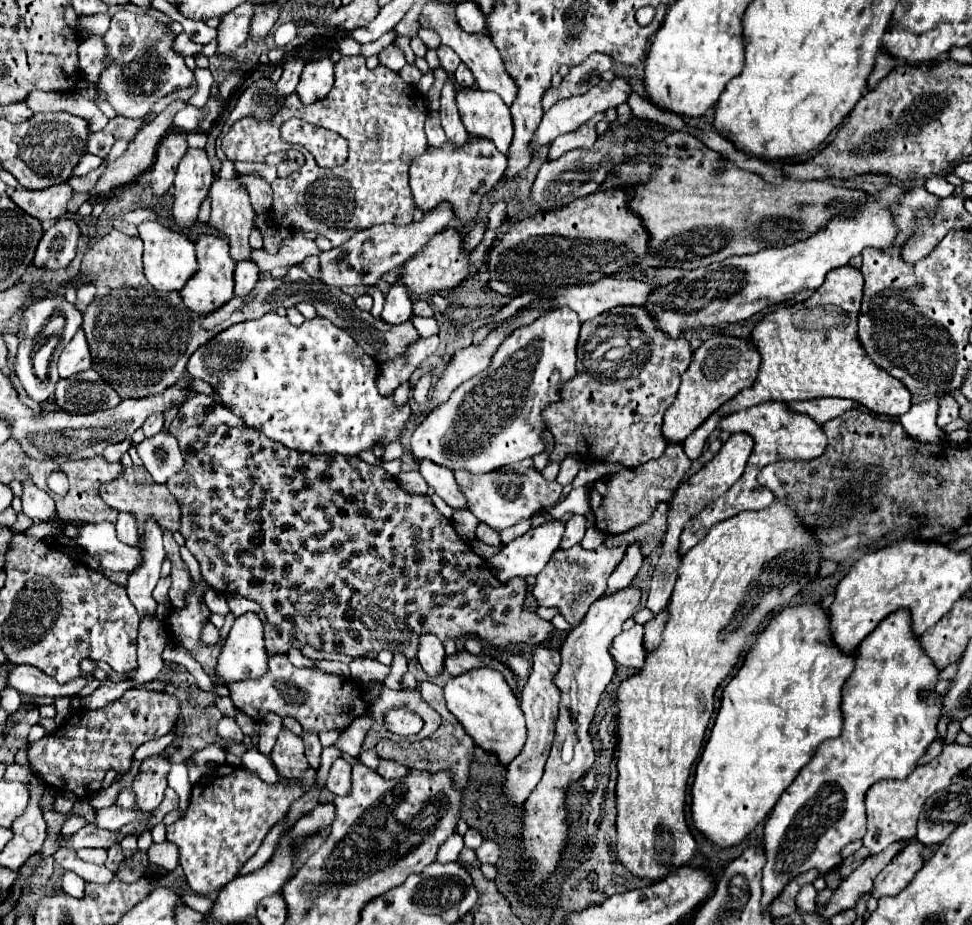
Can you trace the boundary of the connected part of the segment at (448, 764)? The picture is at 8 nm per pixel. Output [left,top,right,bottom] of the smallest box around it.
[375,681,475,791]

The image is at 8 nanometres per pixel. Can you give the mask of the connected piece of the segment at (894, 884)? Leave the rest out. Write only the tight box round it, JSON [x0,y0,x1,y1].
[871,841,923,899]

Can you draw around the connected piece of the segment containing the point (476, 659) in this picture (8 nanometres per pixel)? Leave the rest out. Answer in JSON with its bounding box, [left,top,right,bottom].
[445,651,519,695]

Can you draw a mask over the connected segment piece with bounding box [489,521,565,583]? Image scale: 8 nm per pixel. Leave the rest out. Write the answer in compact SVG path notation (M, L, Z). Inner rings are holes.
M551 521L551 523L545 523L541 527L535 527L535 529L529 529L525 535L517 537L515 541L507 543L497 555L493 555L489 559L489 569L493 573L493 577L499 579L499 583L507 583L509 579L513 577L527 577L527 575L537 575L539 571L543 571L543 567L547 565L547 561L551 559L553 551L559 547L561 543L561 537L563 537L563 527L565 523L559 523L559 521Z

